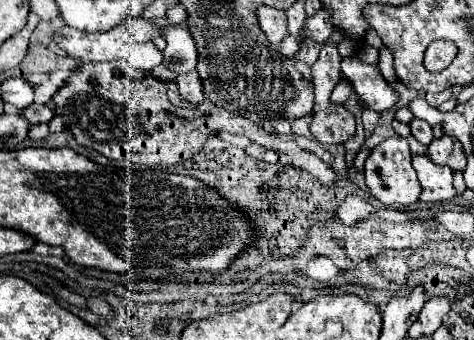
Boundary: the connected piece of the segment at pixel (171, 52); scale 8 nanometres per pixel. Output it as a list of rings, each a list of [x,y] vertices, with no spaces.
[[[167,25],[161,29],[167,41],[163,49],[163,65],[177,73],[193,71],[197,65],[197,45],[191,33],[179,25]]]

